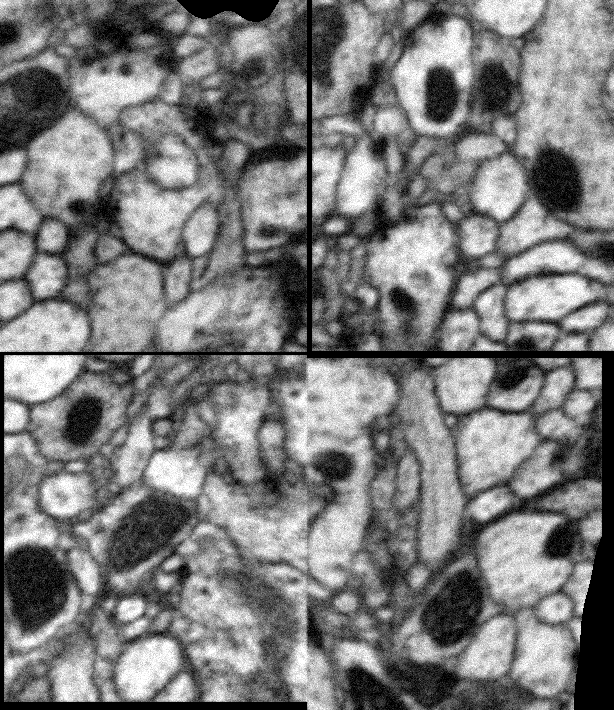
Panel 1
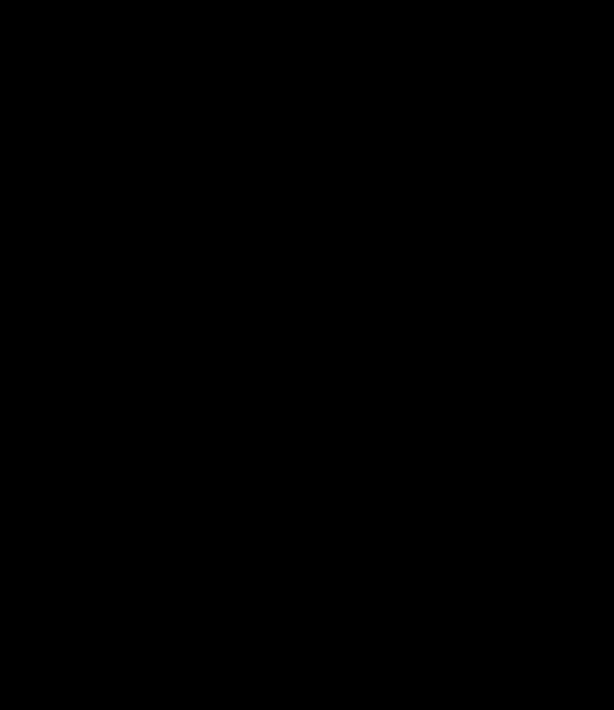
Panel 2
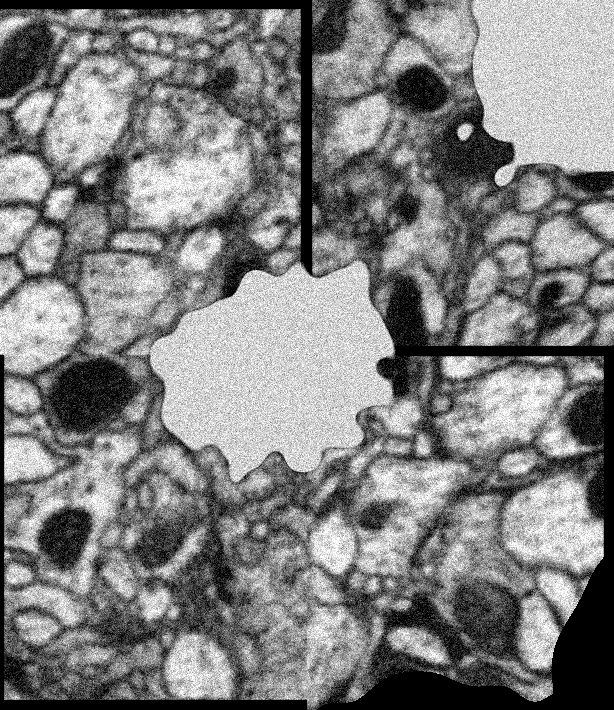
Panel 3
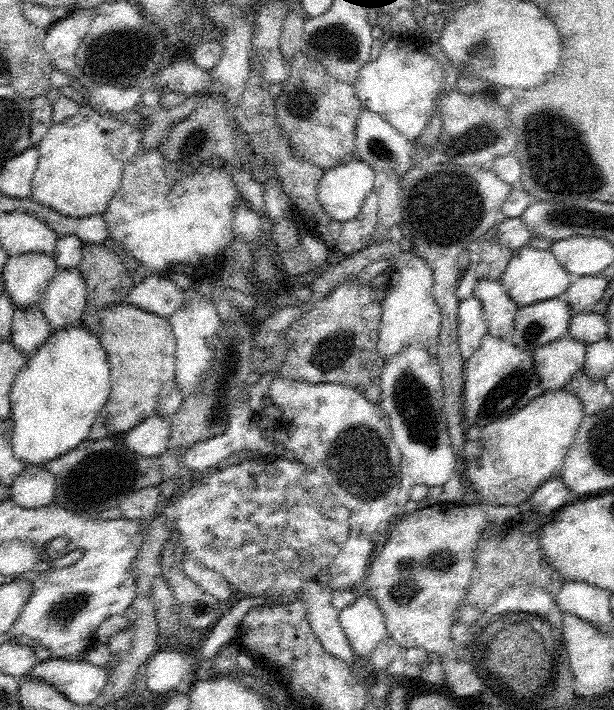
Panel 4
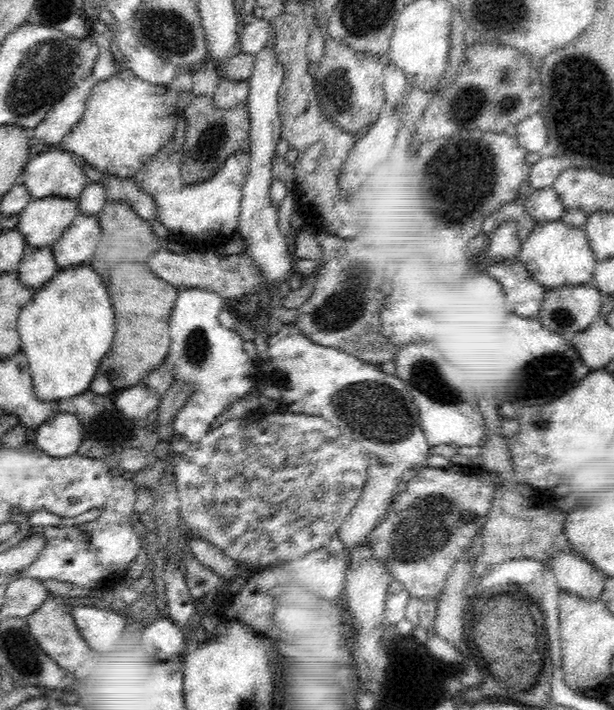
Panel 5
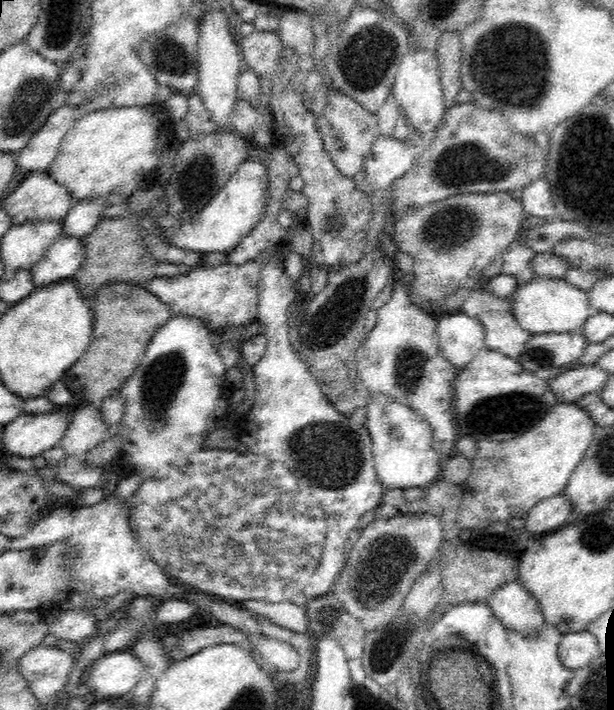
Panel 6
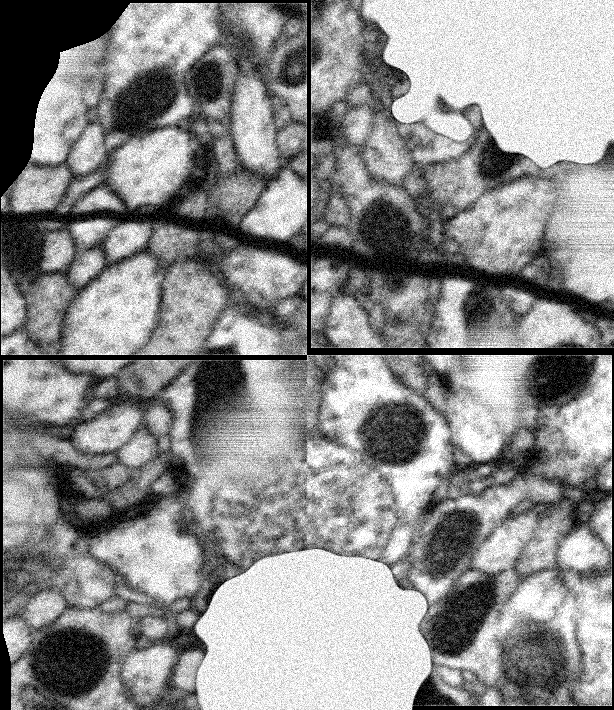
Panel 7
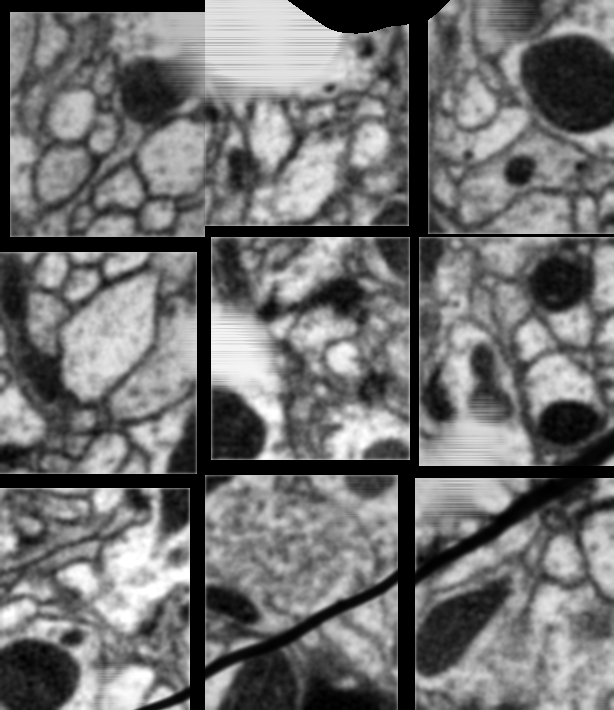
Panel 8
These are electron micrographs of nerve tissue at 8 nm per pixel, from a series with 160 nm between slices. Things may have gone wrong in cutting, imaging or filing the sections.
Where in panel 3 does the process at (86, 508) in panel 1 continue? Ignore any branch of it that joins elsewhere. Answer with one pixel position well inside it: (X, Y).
(171, 456)

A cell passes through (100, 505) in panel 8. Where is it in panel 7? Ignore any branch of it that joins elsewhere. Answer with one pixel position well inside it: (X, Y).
(143, 447)

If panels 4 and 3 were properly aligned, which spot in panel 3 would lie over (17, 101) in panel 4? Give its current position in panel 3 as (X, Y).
(53, 27)

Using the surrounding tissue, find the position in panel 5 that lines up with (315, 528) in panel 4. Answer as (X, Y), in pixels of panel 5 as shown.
(323, 471)

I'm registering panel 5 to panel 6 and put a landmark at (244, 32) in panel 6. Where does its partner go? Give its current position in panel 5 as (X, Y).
(247, 18)

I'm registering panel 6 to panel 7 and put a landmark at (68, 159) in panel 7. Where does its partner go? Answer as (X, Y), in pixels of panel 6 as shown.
(26, 140)

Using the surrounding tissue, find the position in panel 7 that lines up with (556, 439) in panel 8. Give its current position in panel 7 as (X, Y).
(542, 390)

